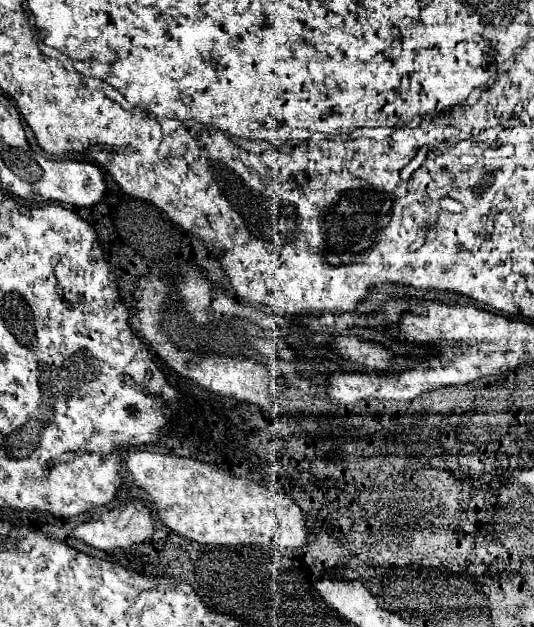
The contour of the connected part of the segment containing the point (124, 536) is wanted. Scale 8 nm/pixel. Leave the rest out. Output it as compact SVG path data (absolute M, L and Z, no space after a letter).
M130 501L128 505L102 513L100 517L80 523L74 529L74 537L104 551L140 545L150 539L152 533L152 511L144 501Z

